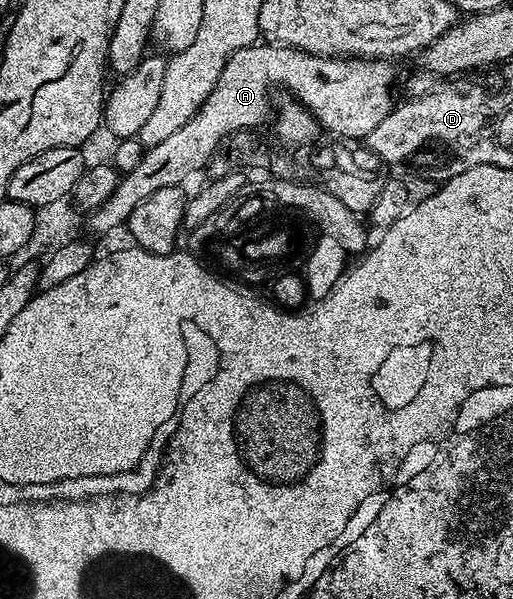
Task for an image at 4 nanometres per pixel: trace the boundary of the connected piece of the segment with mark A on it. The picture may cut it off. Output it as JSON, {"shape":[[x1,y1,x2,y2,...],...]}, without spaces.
{"shape":[[259,41,253,43,250,47,241,47,236,49,236,53,232,53,232,57,228,57,228,61,224,65,224,69,220,73,220,77,216,81,216,89,212,89,212,93,208,93,208,97,204,101,204,105,200,105,200,109,197,113,192,116,184,125,180,125,180,129,176,129,176,133,172,133,168,136,165,141,160,141,160,145,155,147,147,147,143,150,140,161,136,165,136,169,125,172,119,178,118,184,116,185,116,193,112,193,112,197,108,197,108,201,104,201,104,205,100,205,100,209,89,212,88,219,90,219,90,227,98,235,106,235,109,231,114,231,118,226,129,224,130,218,132,217,132,209,136,209,136,205,140,205,140,201,145,201,147,197,152,197,152,193,156,193,156,189,168,189,169,187,177,187,185,184,185,179,189,175,194,175,197,171,205,172,209,168,210,160,215,158,218,146,229,140,231,137,245,132,247,129,254,129,250,127,258,127,266,118,269,120,272,115,272,107,270,111,270,87,287,87,291,91,293,98,297,100,301,106,305,107,311,115,314,116,315,121,318,122,319,128,323,132,331,131,334,135,343,135,343,140,346,141,362,141,365,140,368,133,372,133,372,129,376,129,376,125,380,125,380,121,384,121,384,117,388,117,388,113,393,107,396,106,396,98,390,90,394,87,394,67,395,64,388,59,363,59,361,57,335,57,333,55,313,55,307,51,301,51,295,47,279,47,276,43,267,43,265,41]]}

